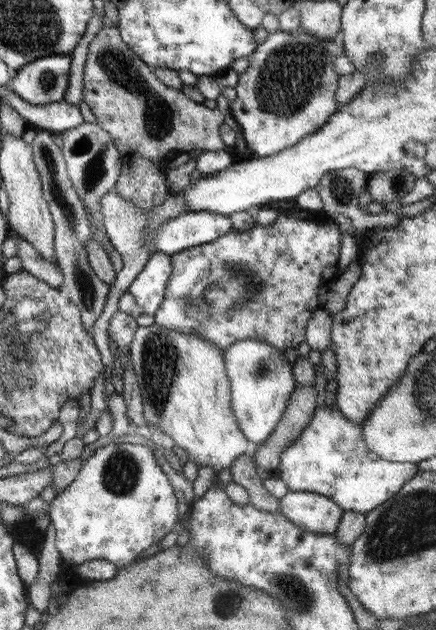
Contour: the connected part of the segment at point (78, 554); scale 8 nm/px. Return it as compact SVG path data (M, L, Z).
M112 441L104 447L98 448L92 456L89 456L82 465L80 472L77 477L62 491L59 492L55 498L50 502L45 502L39 495L36 498L32 498L30 502L22 506L24 511L33 512L46 512L50 516L52 524L54 524L56 531L56 548L60 552L62 560L66 563L71 564L71 566L82 564L87 560L107 560L116 566L124 567L128 564L133 564L139 559L138 556L142 554L142 550L150 548L154 543L159 542L165 538L170 531L172 531L175 526L177 526L178 519L178 501L174 495L174 488L172 484L168 481L166 474L162 471L162 467L158 464L158 461L152 453L152 448L148 444L139 445L131 443L115 443Z

